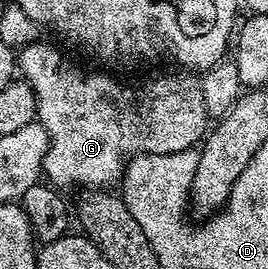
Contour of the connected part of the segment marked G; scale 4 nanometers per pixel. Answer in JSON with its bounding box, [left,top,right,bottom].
[17,42,209,189]

